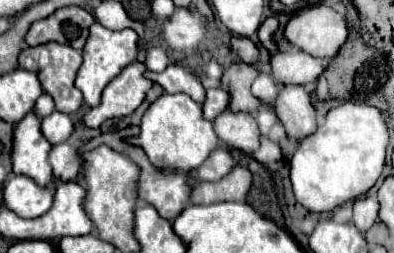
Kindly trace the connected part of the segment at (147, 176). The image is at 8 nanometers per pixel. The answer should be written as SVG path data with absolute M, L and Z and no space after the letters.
M125 127L125 129L119 129L119 131L103 133L103 135L99 135L97 139L91 139L91 141L85 145L85 149L93 149L93 147L97 147L97 145L109 145L111 149L115 149L115 151L123 153L125 157L133 159L133 161L139 165L139 169L141 169L141 179L139 179L139 185L137 185L137 195L139 195L139 199L143 199L143 201L147 201L149 205L153 205L153 207L157 209L157 213L159 213L163 219L173 221L173 219L189 205L189 195L191 195L191 187L187 185L189 175L187 175L187 173L173 173L173 175L159 173L159 171L151 165L151 161L147 161L147 155L145 155L139 147L131 147L131 145L127 145L127 143L123 141L123 137L127 137L127 135L137 135L137 133L139 133L137 127Z

